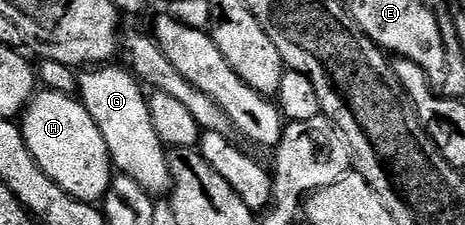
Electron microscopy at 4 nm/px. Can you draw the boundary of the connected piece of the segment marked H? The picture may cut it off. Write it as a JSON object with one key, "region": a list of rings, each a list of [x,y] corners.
{"region":[[[73,95],[34,96],[27,112],[20,118],[22,137],[39,168],[45,170],[57,185],[61,185],[77,201],[97,203],[109,189],[111,162],[99,130],[93,128],[91,115]]]}

